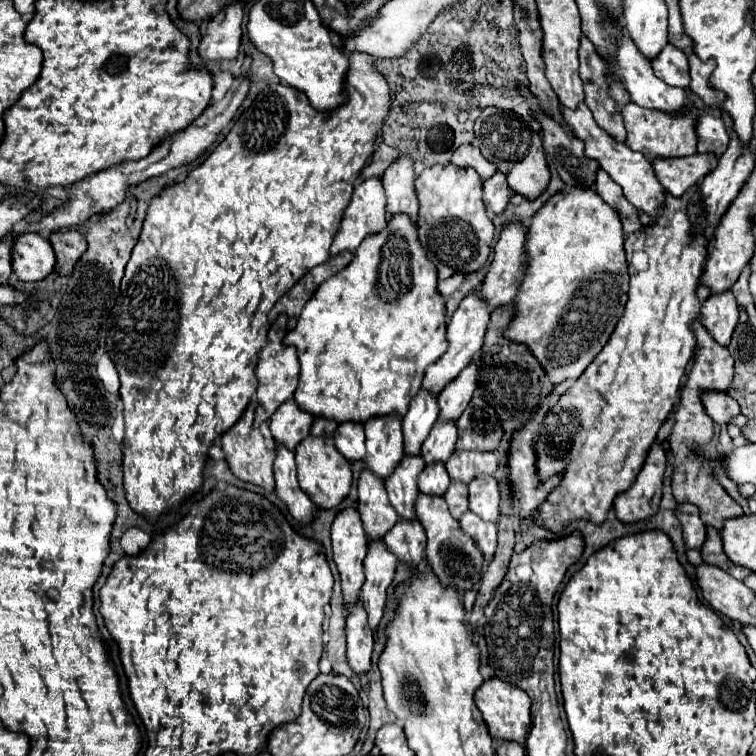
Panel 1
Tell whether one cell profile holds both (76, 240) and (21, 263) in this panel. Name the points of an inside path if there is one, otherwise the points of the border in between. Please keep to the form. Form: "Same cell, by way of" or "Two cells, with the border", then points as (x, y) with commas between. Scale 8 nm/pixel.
Two cells, with the border (48, 239), (50, 241), (50, 244), (52, 244), (52, 248), (54, 249), (56, 255), (55, 271)

